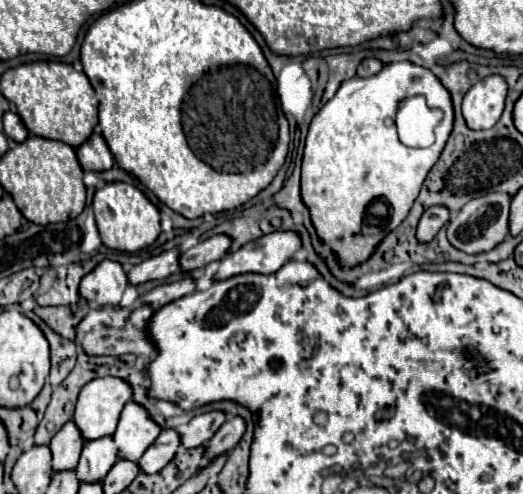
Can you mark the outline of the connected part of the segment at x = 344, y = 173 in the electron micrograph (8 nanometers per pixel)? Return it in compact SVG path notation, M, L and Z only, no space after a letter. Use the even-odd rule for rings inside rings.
M411 61L391 63L373 77L343 81L335 97L313 117L303 151L301 199L309 209L317 237L337 255L341 269L367 261L383 237L407 217L429 169L445 147L451 127L449 91L429 69ZM411 95L423 95L431 109L443 111L443 121L435 129L435 143L427 149L407 147L397 137L395 115L403 99ZM363 223L373 229L369 235L357 235Z

